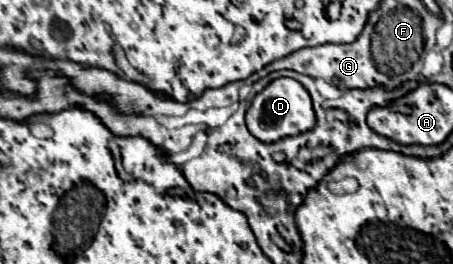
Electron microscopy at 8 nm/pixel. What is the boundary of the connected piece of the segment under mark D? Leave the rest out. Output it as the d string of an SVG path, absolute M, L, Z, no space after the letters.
M278 78L270 82L260 94L254 96L250 102L250 108L246 112L246 124L248 130L262 142L276 142L286 136L296 136L302 132L312 130L316 126L316 114L312 106L310 94L300 86L300 82L292 78Z

